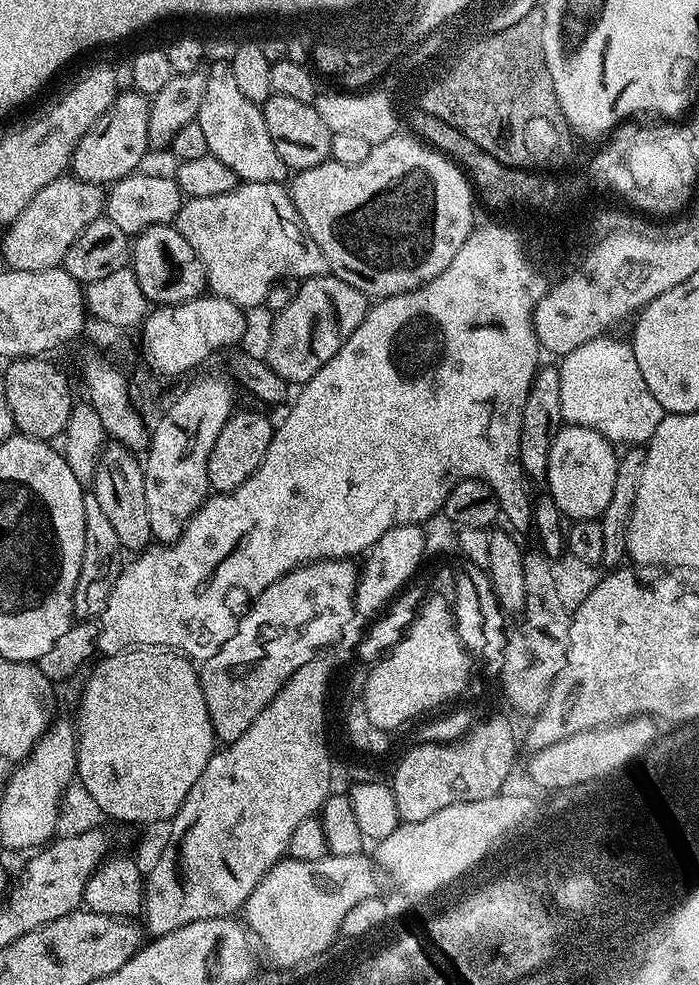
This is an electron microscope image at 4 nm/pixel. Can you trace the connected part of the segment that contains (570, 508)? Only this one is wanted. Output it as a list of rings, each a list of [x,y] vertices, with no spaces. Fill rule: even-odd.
[[[565,423],[558,430],[550,446],[550,462],[546,481],[547,495],[560,507],[569,521],[595,520],[600,518],[610,503],[614,492],[618,452],[611,440],[598,430],[586,426]]]

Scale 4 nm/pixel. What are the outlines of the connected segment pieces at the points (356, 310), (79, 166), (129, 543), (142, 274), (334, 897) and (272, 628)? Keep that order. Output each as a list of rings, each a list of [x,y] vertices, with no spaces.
[[[331,274],[311,276],[299,287],[293,291],[292,301],[275,313],[266,355],[266,362],[274,374],[282,374],[292,386],[304,385],[338,354],[346,338],[350,338],[362,318],[366,318],[370,307],[369,297],[362,290],[354,290],[350,282],[342,282],[342,278]]]
[[[135,90],[117,94],[106,114],[102,114],[102,118],[98,118],[98,122],[94,122],[86,134],[82,134],[72,155],[71,175],[91,184],[111,186],[137,171],[143,165],[140,163],[144,155],[150,152],[147,132],[149,103],[149,97]]]
[[[116,441],[107,443],[96,463],[92,486],[92,493],[112,522],[123,549],[136,554],[149,547],[152,531],[147,517],[145,476],[143,463],[137,455]]]
[[[151,224],[139,233],[130,244],[130,266],[138,278],[138,286],[142,286],[142,294],[146,294],[149,302],[156,306],[190,302],[205,295],[208,286],[208,279],[198,254],[194,254],[190,242],[186,242],[186,238],[182,238],[180,231],[172,224]]]
[[[368,854],[359,856],[326,855],[318,862],[302,862],[283,858],[254,886],[253,892],[245,900],[242,920],[247,931],[264,947],[264,952],[280,968],[295,969],[307,965],[307,960],[320,956],[341,935],[342,918],[358,902],[377,895],[376,876],[378,869],[373,857]]]
[[[351,559],[347,560],[313,560],[311,564],[301,564],[300,567],[287,572],[282,578],[278,578],[278,582],[274,582],[270,586],[266,586],[266,590],[262,590],[262,594],[258,594],[251,601],[252,609],[245,614],[244,617],[235,621],[230,638],[226,638],[226,642],[222,642],[222,646],[218,650],[218,654],[214,654],[209,660],[203,661],[202,667],[199,669],[200,685],[202,686],[202,694],[206,698],[206,710],[210,714],[210,722],[212,728],[216,731],[217,741],[231,742],[240,737],[250,728],[250,724],[261,714],[266,705],[271,702],[273,698],[287,683],[288,679],[298,670],[299,667],[306,665],[316,656],[321,655],[326,649],[339,638],[344,632],[344,627],[347,626],[351,620],[354,620],[354,613],[356,611],[356,577],[358,575],[358,568]]]

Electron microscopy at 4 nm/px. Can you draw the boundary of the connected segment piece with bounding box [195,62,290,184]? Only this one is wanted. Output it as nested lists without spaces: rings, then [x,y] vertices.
[[[231,63],[216,64],[206,72],[206,88],[202,97],[201,109],[196,114],[196,121],[202,126],[206,137],[208,155],[218,158],[225,166],[234,170],[237,181],[253,184],[254,182],[266,182],[267,184],[284,184],[289,179],[290,170],[282,158],[278,158],[278,150],[274,150],[274,141],[270,139],[270,130],[266,130],[266,118],[261,105],[250,102],[242,89],[238,87]]]

